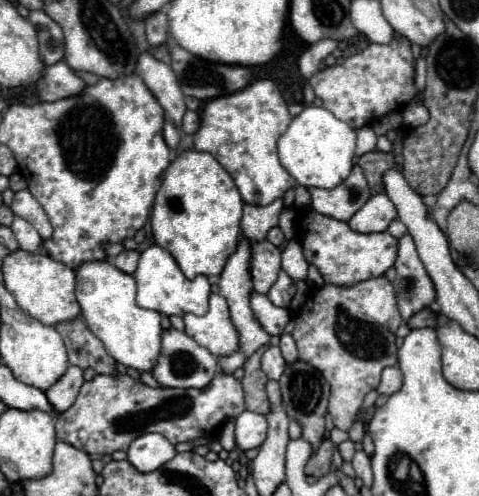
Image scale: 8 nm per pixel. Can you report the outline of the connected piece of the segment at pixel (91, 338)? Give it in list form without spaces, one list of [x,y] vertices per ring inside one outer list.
[[[83,319],[59,323],[55,327],[65,341],[69,353],[69,365],[81,369],[93,369],[97,375],[117,375],[117,363],[111,359],[103,343],[89,331]]]

